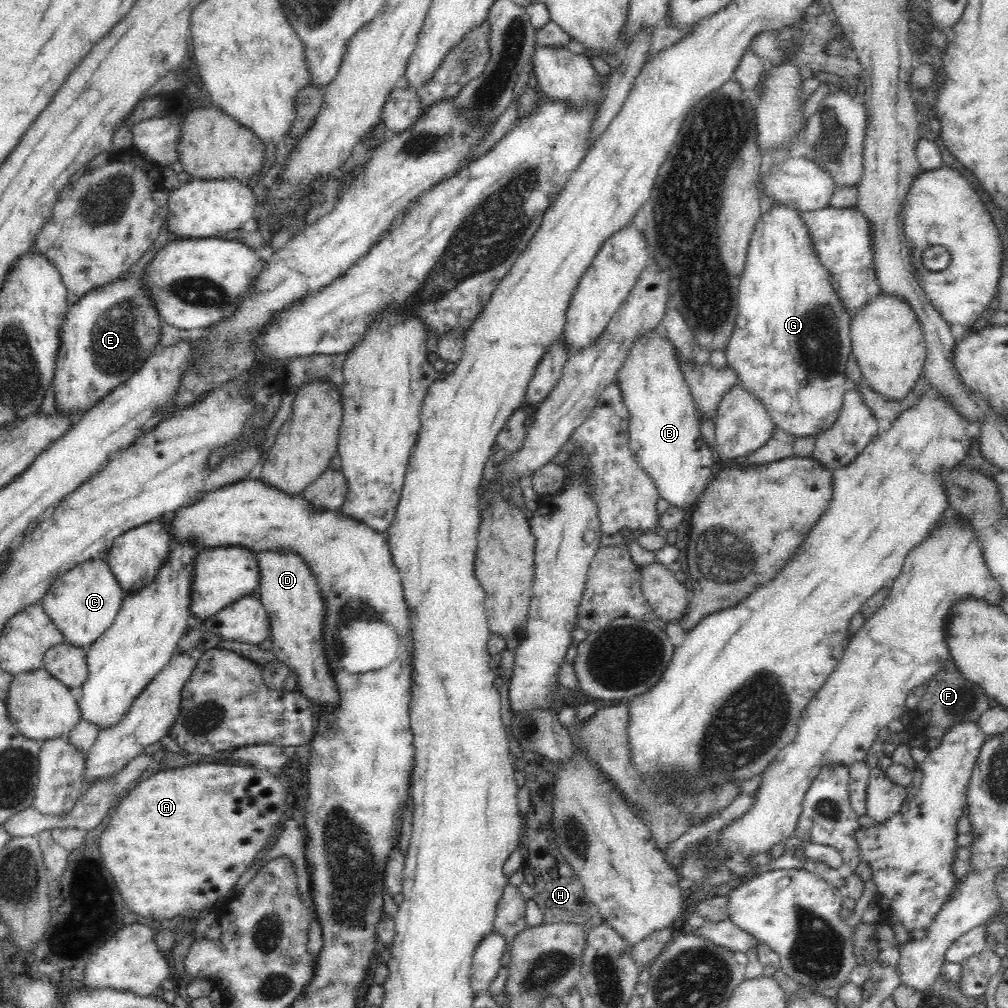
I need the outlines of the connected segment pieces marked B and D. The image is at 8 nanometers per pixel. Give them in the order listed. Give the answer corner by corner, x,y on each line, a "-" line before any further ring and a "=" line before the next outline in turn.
656,327
637,338
616,378
629,411
629,448
632,455
648,477
654,481
659,498
664,499
669,506
684,510
689,516
701,492
713,476
710,470
717,457
714,448
708,446
702,437
698,409
692,399
690,388
685,384
681,374
674,345
661,327
=
276,548
254,553
260,573
255,595
268,611
275,658
297,674
297,688
316,707
334,706
338,702
338,689
324,655
322,620
325,606
316,577
304,559
291,550

